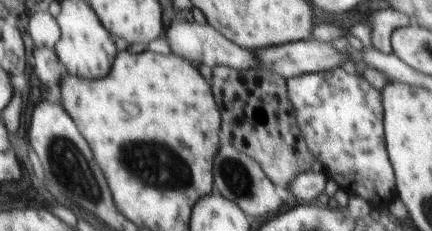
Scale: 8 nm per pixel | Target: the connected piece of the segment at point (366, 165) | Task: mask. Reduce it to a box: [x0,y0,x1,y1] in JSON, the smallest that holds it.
[285,68,395,208]

